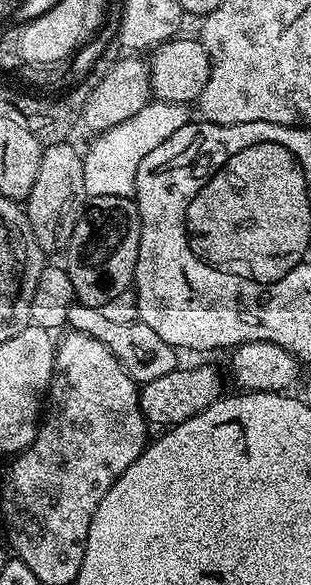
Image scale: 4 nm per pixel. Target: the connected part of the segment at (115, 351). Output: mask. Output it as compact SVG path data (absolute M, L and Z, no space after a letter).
M81 304L72 306L67 320L69 329L73 333L87 334L107 346L112 356L120 360L120 368L124 368L124 372L128 372L128 376L134 382L141 384L148 380L156 380L159 376L168 376L168 372L179 369L179 351L157 332L152 332L152 328L148 328L148 324L144 324L141 320L132 324L108 324L101 309Z

